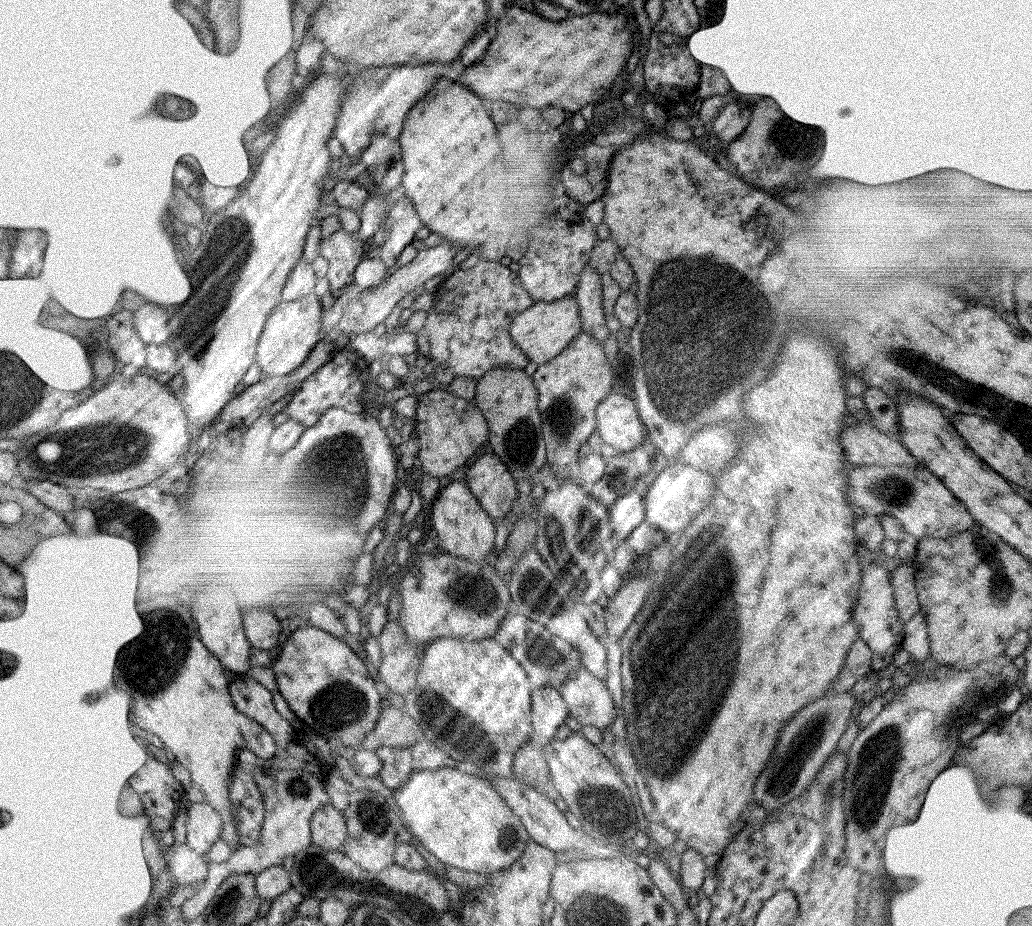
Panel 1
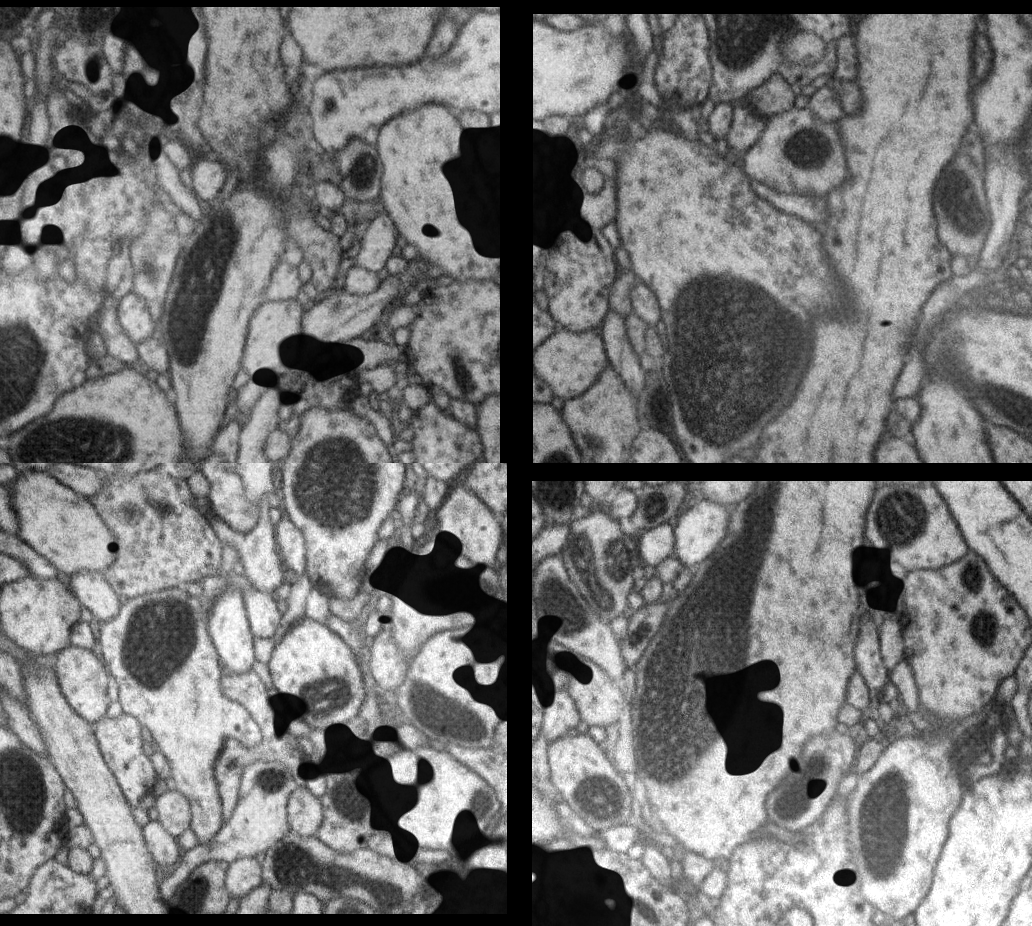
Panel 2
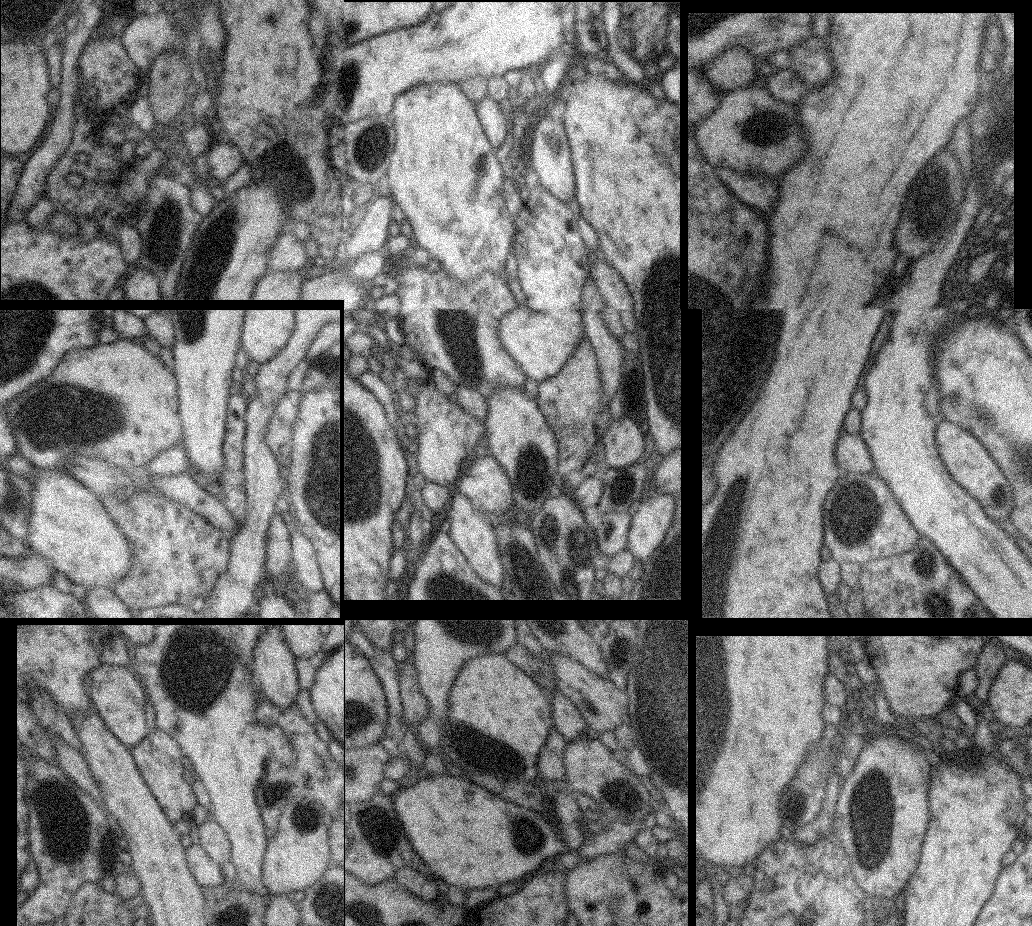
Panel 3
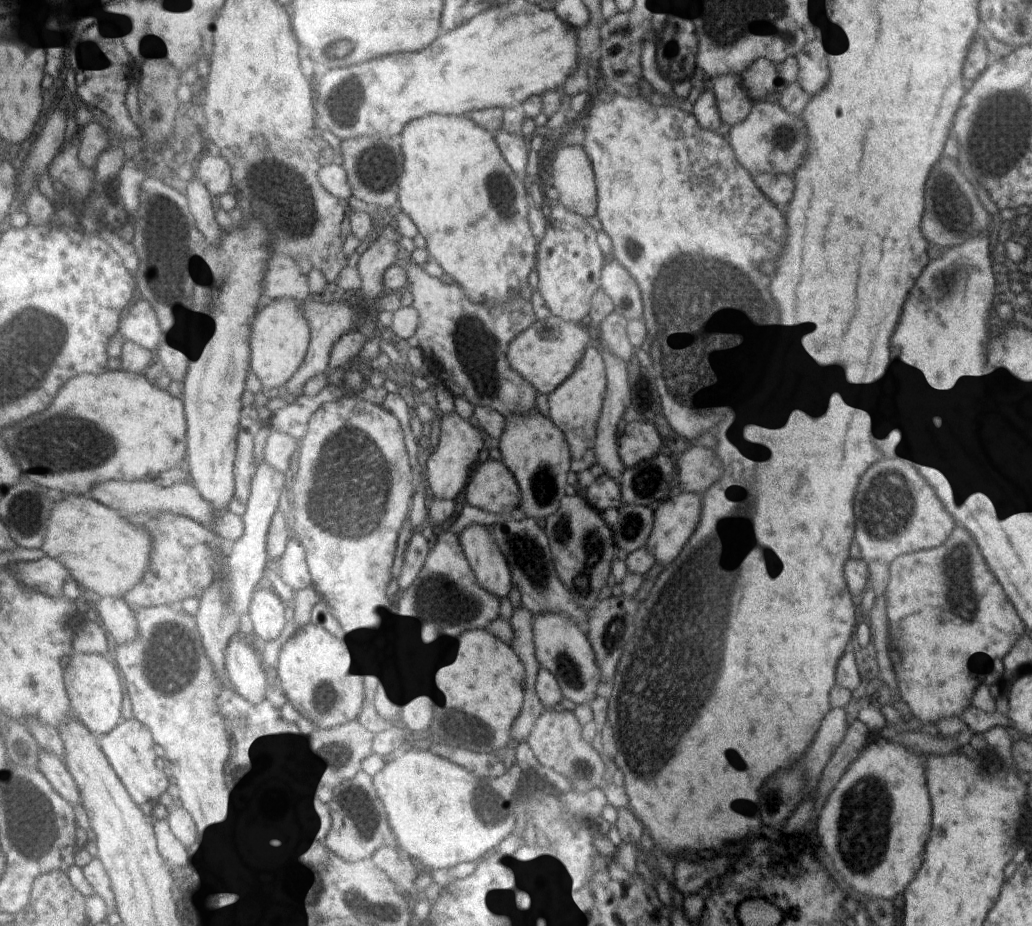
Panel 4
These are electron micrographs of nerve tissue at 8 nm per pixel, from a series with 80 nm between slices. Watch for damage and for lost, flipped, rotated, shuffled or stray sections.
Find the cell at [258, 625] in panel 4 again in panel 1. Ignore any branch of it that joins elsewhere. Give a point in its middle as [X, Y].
[263, 629]

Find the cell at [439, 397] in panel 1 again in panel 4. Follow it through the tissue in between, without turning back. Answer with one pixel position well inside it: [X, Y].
[447, 468]

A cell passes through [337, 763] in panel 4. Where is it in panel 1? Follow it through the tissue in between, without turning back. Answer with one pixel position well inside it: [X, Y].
[400, 730]

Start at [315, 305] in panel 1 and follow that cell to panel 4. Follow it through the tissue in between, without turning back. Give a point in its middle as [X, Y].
[281, 335]

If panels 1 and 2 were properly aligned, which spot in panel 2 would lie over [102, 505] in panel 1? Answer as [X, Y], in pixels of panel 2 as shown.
[118, 486]

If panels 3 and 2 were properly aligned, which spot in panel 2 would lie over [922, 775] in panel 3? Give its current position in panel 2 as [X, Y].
[945, 793]

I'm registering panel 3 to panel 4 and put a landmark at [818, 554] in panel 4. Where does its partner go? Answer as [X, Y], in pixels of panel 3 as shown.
[794, 569]

